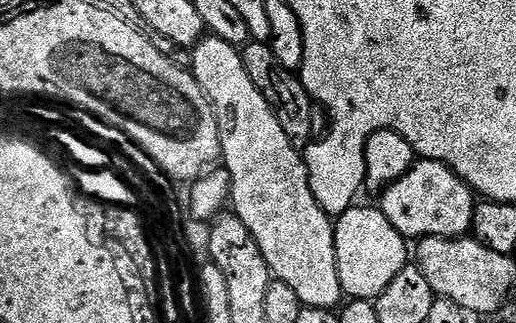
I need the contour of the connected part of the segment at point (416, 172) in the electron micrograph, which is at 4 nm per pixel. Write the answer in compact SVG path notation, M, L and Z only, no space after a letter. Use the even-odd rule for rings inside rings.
M417 158L405 175L398 177L382 191L378 209L408 241L426 237L458 239L472 230L472 218L477 200L466 186L442 161Z

